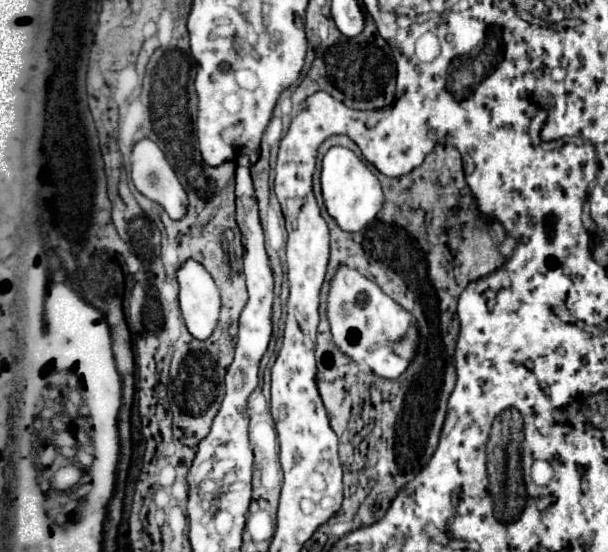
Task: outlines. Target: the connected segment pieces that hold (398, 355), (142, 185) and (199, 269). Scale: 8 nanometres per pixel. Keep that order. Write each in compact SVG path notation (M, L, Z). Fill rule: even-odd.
M345 265L337 269L327 299L327 317L337 347L355 361L367 363L375 375L383 379L397 379L409 367L415 347L407 337L413 331L415 317L359 271Z
M141 139L131 153L131 177L133 183L137 187L139 193L143 193L145 197L149 197L151 201L157 201L159 205L163 205L163 209L169 213L171 219L181 219L187 213L187 193L183 191L179 179L175 179L175 173L171 171L171 165L167 163L163 151L157 147L157 143L153 143L151 139Z
M191 259L177 271L177 279L181 285L179 301L187 329L195 339L203 341L217 325L221 307L219 291L207 269Z

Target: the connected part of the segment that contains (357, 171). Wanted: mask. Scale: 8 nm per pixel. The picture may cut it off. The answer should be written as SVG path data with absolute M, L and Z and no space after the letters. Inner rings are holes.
M331 147L323 157L321 189L329 215L339 223L343 231L359 231L375 219L383 207L383 189L373 171L347 147Z

